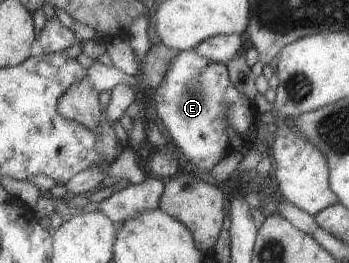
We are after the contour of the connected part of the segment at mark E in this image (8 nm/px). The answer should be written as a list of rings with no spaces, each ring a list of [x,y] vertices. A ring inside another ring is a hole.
[[[193,49],[177,51],[172,57],[162,82],[154,89],[150,103],[173,143],[197,174],[210,171],[214,164],[232,151],[226,128],[233,128],[242,136],[254,124],[257,112],[248,98],[230,83],[225,64],[207,61]]]

